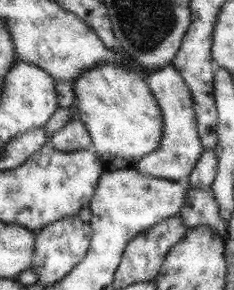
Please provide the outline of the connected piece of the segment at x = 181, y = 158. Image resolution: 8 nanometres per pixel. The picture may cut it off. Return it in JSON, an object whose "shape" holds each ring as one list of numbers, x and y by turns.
{"shape":[[171,64,144,76,144,78,152,96,158,102,164,126,156,151,150,152,150,155,138,160,134,164,134,168,146,175,185,182,204,150,197,132,198,124,192,95,178,70]]}

